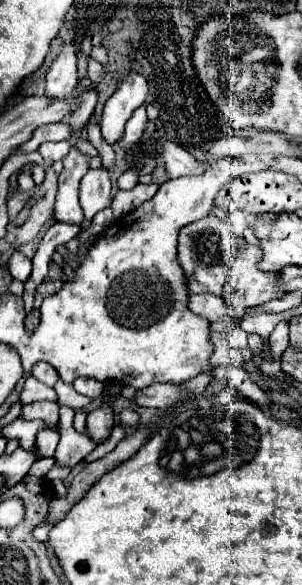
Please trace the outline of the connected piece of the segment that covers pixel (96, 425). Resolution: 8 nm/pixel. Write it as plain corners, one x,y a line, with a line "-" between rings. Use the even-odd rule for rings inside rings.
103,403
87,415
87,433
95,441
105,441
114,425
115,419
111,403

